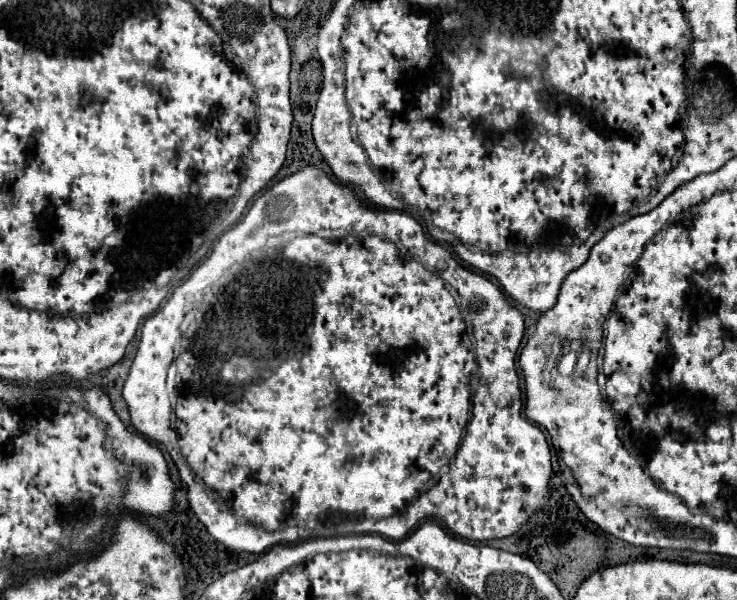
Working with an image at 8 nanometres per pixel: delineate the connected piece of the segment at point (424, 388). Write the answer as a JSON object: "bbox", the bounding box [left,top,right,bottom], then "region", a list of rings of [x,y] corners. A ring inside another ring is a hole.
{"bbox":[124,167,552,553],"region":[[[306,167],[306,169],[302,169],[302,171],[294,173],[294,175],[290,175],[290,177],[282,179],[282,181],[278,181],[276,185],[272,185],[272,189],[270,189],[268,193],[260,195],[260,197],[258,197],[258,199],[252,203],[250,211],[248,211],[248,213],[246,213],[246,215],[244,215],[244,217],[242,217],[242,219],[240,219],[236,225],[232,225],[232,227],[230,227],[230,229],[228,229],[228,231],[226,231],[226,233],[224,233],[224,235],[222,235],[222,237],[216,241],[216,245],[214,245],[212,253],[208,255],[208,269],[212,269],[212,281],[220,279],[220,275],[222,275],[222,273],[224,273],[228,267],[232,267],[234,263],[236,263],[236,265],[234,265],[232,269],[228,269],[228,271],[222,275],[222,279],[220,279],[220,281],[214,285],[214,295],[212,295],[212,297],[214,297],[214,301],[212,301],[212,297],[208,299],[208,293],[206,293],[206,291],[202,293],[202,295],[206,295],[204,299],[196,297],[196,293],[200,293],[200,285],[204,285],[204,281],[200,281],[200,277],[204,277],[204,269],[196,267],[196,269],[192,271],[192,275],[190,275],[190,277],[188,277],[188,279],[182,283],[182,285],[178,285],[178,287],[174,289],[174,293],[172,293],[170,301],[166,301],[166,305],[164,305],[160,311],[156,311],[152,317],[148,317],[148,319],[146,319],[146,323],[144,323],[144,327],[142,327],[142,339],[140,339],[140,345],[138,345],[138,353],[136,353],[136,357],[134,357],[134,363],[132,363],[130,375],[128,375],[126,383],[124,383],[124,401],[128,403],[128,409],[130,409],[130,417],[132,417],[132,423],[134,423],[134,427],[136,427],[136,429],[138,429],[138,431],[140,431],[144,437],[148,437],[148,439],[158,439],[158,443],[162,443],[162,445],[168,449],[168,453],[172,455],[172,459],[174,459],[174,463],[176,463],[176,467],[178,467],[178,471],[180,471],[182,483],[184,483],[184,485],[186,485],[186,489],[188,489],[188,501],[190,501],[190,507],[192,507],[192,511],[198,515],[198,519],[200,519],[200,521],[206,525],[208,533],[210,533],[210,535],[212,535],[216,541],[220,541],[222,545],[226,545],[226,547],[228,547],[228,549],[232,549],[232,551],[264,553],[264,551],[268,551],[270,547],[274,547],[274,545],[280,545],[284,539],[288,539],[288,541],[284,541],[284,543],[296,543],[296,541],[304,541],[304,537],[289,537],[289,529],[286,528],[289,528],[290,525],[308,527],[308,529],[304,529],[304,533],[308,533],[308,535],[314,535],[314,537],[336,537],[336,535],[348,535],[348,533],[378,533],[378,535],[382,535],[382,537],[386,537],[386,539],[400,541],[400,539],[404,539],[404,537],[406,537],[406,533],[410,533],[414,527],[418,527],[418,525],[420,525],[422,521],[426,521],[426,519],[436,519],[436,521],[444,523],[444,527],[446,527],[450,533],[454,533],[454,535],[458,535],[458,537],[462,537],[462,539],[468,539],[468,541],[490,541],[490,539],[502,539],[502,537],[510,537],[512,533],[516,533],[516,531],[522,527],[522,523],[524,523],[524,521],[526,521],[526,519],[528,519],[528,517],[530,517],[530,515],[532,515],[532,513],[534,513],[534,511],[536,511],[536,509],[538,509],[538,507],[540,507],[540,505],[542,505],[542,503],[544,503],[544,501],[550,497],[550,493],[548,493],[548,483],[550,483],[550,475],[552,475],[552,465],[550,465],[550,449],[548,449],[546,437],[544,437],[544,433],[542,433],[542,431],[540,431],[540,429],[538,429],[534,423],[528,423],[528,421],[526,421],[526,419],[522,419],[522,415],[520,415],[520,409],[522,409],[522,399],[520,399],[520,385],[518,385],[518,375],[516,375],[516,365],[514,365],[514,361],[516,361],[516,353],[518,353],[518,347],[520,347],[520,343],[522,343],[522,337],[524,337],[524,317],[522,317],[522,313],[520,313],[516,307],[512,307],[512,305],[510,305],[510,303],[504,299],[502,291],[500,291],[500,289],[498,289],[494,283],[490,283],[490,281],[488,281],[484,275],[476,275],[476,273],[472,273],[472,271],[464,269],[464,267],[462,267],[462,265],[460,265],[460,263],[458,263],[458,261],[452,257],[452,253],[450,253],[450,251],[448,251],[444,245],[437,243],[439,242],[428,239],[424,233],[423,227],[418,221],[416,221],[416,219],[414,219],[414,217],[412,217],[411,214],[400,213],[400,211],[382,211],[382,209],[372,209],[372,207],[364,205],[362,201],[358,201],[358,199],[356,199],[356,195],[354,195],[354,193],[352,193],[348,187],[342,187],[342,185],[334,183],[334,181],[332,181],[332,179],[330,179],[330,177],[328,177],[328,175],[326,175],[322,169],[318,169],[318,167]],[[320,229],[344,229],[344,231],[358,231],[358,233],[368,233],[368,237],[364,237],[364,235],[358,235],[358,233],[356,233],[356,235],[352,235],[352,233],[350,233],[348,237],[336,237],[334,233],[320,233],[320,235],[316,235],[316,241],[314,241],[314,245],[306,245],[306,253],[304,253],[304,257],[302,257],[300,261],[298,261],[298,259],[296,259],[296,261],[290,261],[290,259],[286,259],[286,257],[284,257],[284,253],[282,253],[282,251],[272,251],[272,253],[266,253],[266,255],[262,253],[262,257],[264,257],[264,259],[242,263],[244,259],[250,259],[250,257],[252,257],[252,253],[256,253],[256,251],[260,251],[262,247],[266,247],[266,243],[268,243],[268,239],[270,239],[270,237],[282,237],[282,235],[288,235],[288,237],[298,237],[298,235],[314,235],[314,233],[318,233]],[[432,271],[440,271],[444,281],[442,281],[440,277],[436,277]],[[196,301],[206,301],[206,303],[208,303],[208,307],[206,307],[206,311],[204,311],[204,315],[202,315],[202,323],[198,323],[198,329],[196,329],[196,333],[192,335],[192,339],[190,339],[190,345],[188,345],[188,353],[190,353],[190,355],[192,355],[192,359],[194,359],[194,373],[192,373],[192,381],[186,381],[186,383],[184,383],[184,387],[180,389],[180,392],[176,390],[176,392],[172,395],[169,393],[166,387],[166,373],[168,373],[168,367],[170,367],[170,363],[174,361],[174,343],[178,341],[178,337],[176,337],[176,325],[180,325],[180,321],[184,319],[184,315],[186,315],[190,309],[194,309]],[[472,327],[474,327],[474,337],[476,337],[476,359],[474,359],[474,345],[472,345]],[[474,376],[478,376],[480,381],[479,383],[470,383],[470,379],[472,379]],[[172,409],[175,416],[176,431],[178,431],[178,445],[180,445],[180,451],[182,451],[182,455],[186,457],[186,461],[190,463],[190,467],[192,467],[192,469],[188,467],[188,463],[184,461],[184,457],[182,457],[182,455],[176,451],[176,447],[174,447],[174,445],[172,445],[172,441],[170,441],[170,431],[172,431],[170,417],[172,417]],[[192,471],[194,471],[194,475],[198,475],[198,477],[200,477],[200,481],[204,481],[204,485],[206,485],[208,489],[204,489],[204,485],[200,485],[200,481],[196,481],[196,477],[192,477]]]}

